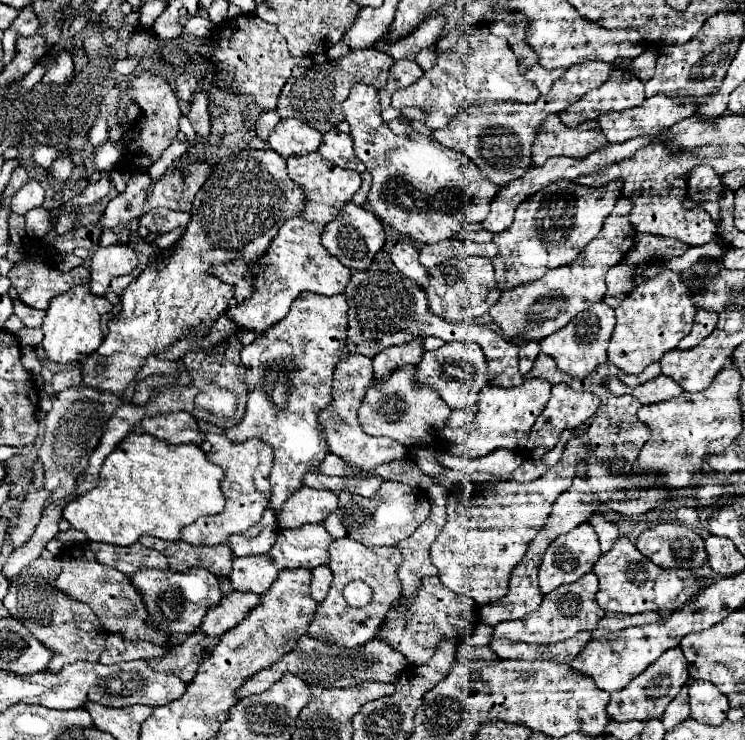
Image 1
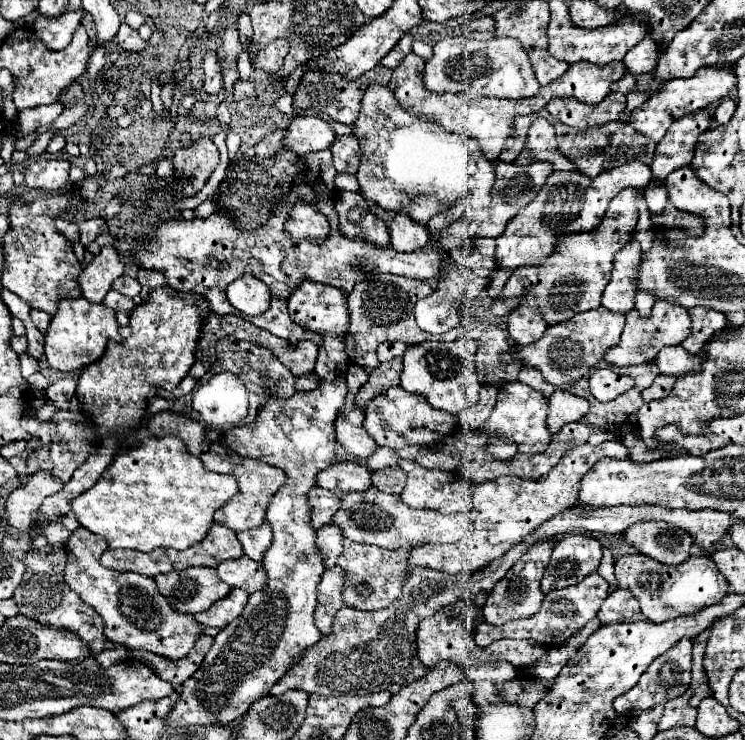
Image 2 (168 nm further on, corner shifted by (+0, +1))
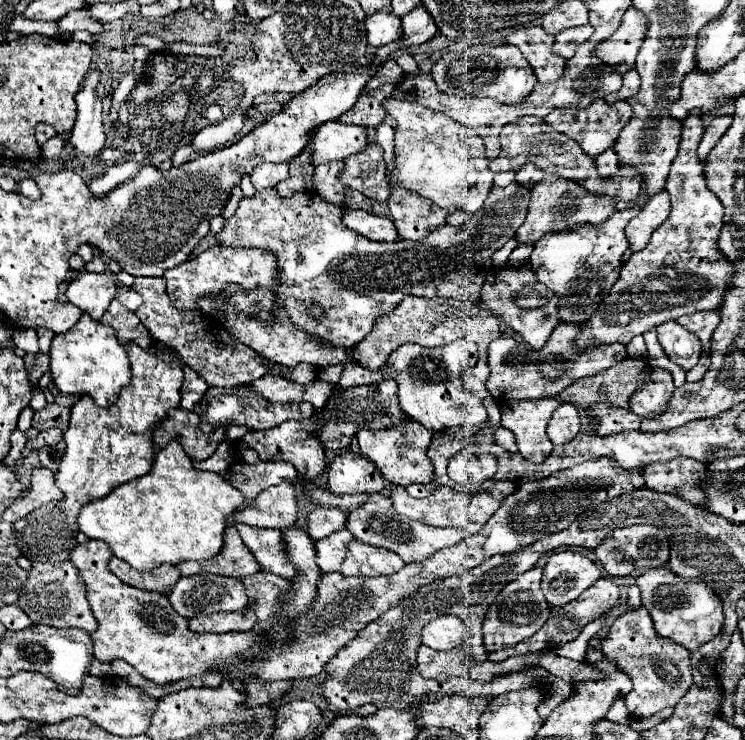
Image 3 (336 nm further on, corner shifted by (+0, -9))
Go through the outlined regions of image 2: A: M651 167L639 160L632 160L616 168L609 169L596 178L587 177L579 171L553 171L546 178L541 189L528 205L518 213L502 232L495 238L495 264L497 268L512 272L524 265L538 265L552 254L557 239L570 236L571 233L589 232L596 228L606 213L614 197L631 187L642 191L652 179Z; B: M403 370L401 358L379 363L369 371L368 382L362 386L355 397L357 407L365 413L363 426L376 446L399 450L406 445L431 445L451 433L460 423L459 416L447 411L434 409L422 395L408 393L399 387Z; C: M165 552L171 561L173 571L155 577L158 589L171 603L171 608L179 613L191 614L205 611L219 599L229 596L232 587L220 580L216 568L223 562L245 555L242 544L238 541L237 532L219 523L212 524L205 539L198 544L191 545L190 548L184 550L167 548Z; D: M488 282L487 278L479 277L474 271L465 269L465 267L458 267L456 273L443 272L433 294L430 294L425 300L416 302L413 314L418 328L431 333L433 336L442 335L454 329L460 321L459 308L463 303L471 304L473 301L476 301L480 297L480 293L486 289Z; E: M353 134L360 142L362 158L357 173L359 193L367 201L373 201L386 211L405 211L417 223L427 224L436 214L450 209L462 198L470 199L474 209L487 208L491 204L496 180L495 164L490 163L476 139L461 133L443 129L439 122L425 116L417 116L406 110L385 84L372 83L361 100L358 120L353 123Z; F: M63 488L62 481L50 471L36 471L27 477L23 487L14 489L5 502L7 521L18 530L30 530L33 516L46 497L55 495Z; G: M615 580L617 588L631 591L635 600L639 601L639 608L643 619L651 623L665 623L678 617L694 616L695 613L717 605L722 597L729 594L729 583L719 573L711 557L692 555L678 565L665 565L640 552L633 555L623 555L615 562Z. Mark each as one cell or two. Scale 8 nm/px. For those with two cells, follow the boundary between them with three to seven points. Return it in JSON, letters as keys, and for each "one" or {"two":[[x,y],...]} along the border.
{"A":"one","B":{"two":[[398,386],[392,386],[379,393],[362,409]]},"C":{"two":[[215,568],[195,565],[182,570],[173,570]]},"D":"one","E":"one","F":"one","G":"one"}

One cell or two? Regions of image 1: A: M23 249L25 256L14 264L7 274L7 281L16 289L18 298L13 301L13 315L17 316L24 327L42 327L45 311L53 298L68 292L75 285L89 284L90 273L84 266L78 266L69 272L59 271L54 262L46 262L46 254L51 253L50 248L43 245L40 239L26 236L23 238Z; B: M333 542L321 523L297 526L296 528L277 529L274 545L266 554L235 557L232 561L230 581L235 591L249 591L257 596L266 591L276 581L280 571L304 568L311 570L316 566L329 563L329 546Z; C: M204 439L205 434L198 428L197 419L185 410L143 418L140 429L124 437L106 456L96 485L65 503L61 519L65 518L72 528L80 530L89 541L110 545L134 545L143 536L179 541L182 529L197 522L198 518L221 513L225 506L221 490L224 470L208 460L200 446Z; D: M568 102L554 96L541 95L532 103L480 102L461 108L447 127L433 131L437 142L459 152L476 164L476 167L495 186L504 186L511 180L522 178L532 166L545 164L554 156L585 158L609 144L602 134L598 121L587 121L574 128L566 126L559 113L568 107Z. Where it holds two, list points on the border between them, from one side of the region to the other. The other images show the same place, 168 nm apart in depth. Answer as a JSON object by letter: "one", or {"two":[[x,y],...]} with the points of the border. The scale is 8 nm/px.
{"A":{"two":[[17,298],[31,307],[44,311]]},"B":"one","C":{"two":[[139,429],[171,443],[193,442],[199,445]]},"D":{"two":[[558,113],[550,113],[539,127],[537,136],[530,149],[531,163],[533,165]]}}

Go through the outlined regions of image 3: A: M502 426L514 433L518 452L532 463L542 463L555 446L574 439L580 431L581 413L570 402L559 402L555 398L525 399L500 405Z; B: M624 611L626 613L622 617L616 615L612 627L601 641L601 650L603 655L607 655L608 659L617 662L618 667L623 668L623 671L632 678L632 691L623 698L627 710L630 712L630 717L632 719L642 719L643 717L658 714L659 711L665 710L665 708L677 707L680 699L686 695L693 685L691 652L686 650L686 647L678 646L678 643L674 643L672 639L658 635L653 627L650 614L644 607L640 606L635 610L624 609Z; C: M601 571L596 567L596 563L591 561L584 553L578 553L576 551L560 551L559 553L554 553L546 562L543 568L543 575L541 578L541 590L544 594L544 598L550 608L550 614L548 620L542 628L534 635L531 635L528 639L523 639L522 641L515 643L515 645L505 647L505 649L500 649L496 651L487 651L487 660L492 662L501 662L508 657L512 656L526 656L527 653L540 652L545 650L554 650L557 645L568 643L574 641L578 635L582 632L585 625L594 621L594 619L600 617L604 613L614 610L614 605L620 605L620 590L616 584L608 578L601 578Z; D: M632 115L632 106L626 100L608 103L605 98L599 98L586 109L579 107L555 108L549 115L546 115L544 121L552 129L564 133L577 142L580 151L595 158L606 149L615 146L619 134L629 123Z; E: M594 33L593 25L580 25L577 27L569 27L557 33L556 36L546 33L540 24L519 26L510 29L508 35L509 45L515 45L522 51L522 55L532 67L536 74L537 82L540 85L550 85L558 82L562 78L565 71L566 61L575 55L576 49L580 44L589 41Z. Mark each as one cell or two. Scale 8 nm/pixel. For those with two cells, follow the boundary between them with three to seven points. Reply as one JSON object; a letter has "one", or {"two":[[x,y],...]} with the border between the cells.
{"A":{"two":[[559,402],[551,413],[546,426],[547,437],[554,446]]},"B":"one","C":{"two":[[601,578],[578,598],[564,605],[551,607]]},"D":"one","E":{"two":[[556,36],[553,40],[552,48],[566,60]]}}

